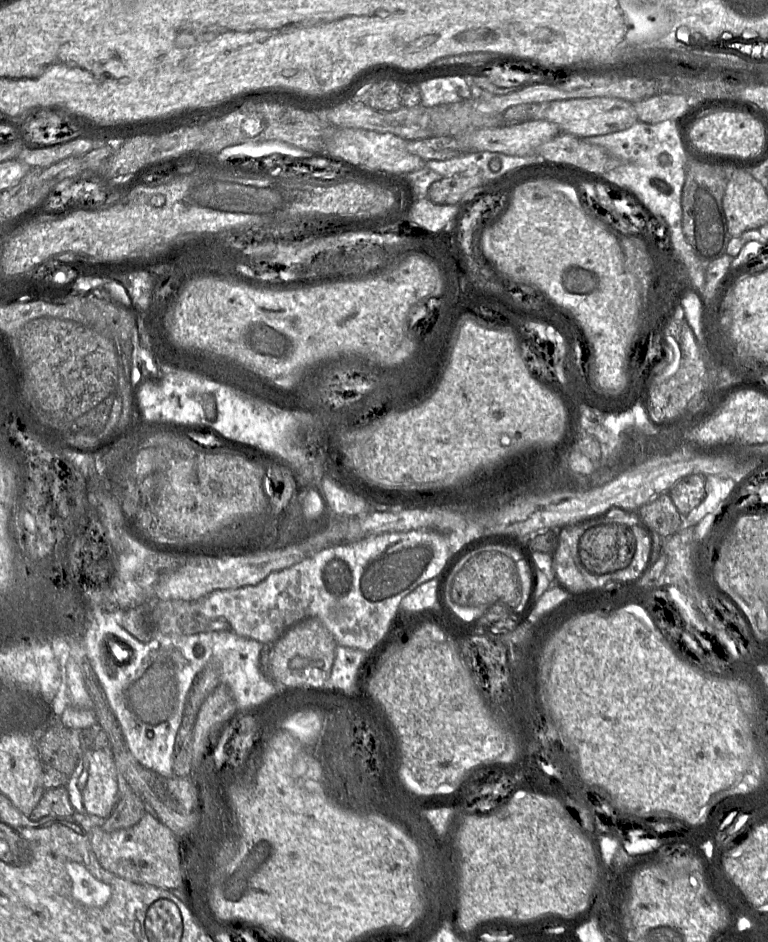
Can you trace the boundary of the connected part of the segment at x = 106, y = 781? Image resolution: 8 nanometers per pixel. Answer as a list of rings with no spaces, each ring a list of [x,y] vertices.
[[[109,748],[84,751],[66,789],[76,812],[108,818],[118,801],[117,769]]]

